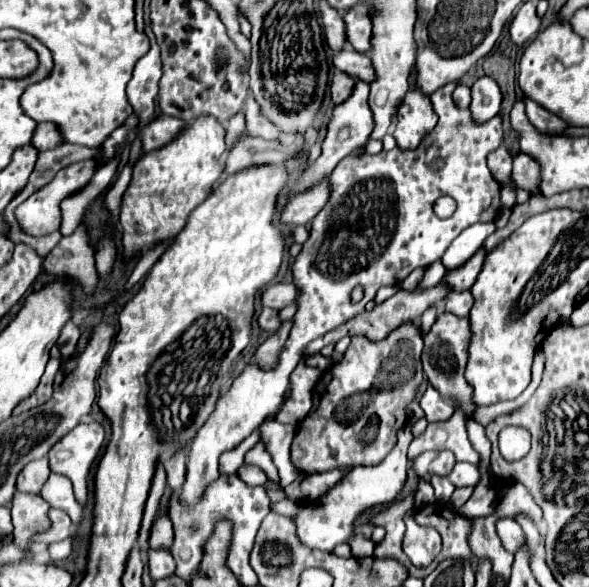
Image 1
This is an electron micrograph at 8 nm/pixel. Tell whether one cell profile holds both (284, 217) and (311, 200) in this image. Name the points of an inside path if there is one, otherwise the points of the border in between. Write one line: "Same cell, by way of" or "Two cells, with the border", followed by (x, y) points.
Same cell, by way of (296, 206)

